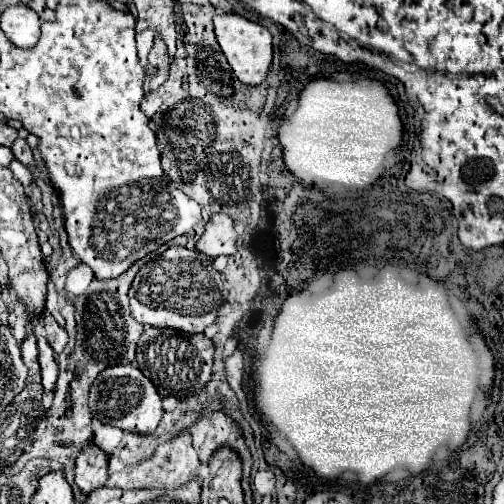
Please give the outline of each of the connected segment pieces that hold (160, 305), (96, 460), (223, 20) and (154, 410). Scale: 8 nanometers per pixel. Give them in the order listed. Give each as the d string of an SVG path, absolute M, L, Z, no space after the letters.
M170 247L156 259L140 267L130 287L130 311L132 317L150 327L172 327L184 333L202 333L218 317L218 309L224 305L220 293L222 277L212 267L212 259L200 257L200 253L186 247Z
M92 443L80 451L76 459L76 485L84 495L90 495L94 489L104 487L108 479L108 457Z
M222 13L214 17L214 33L216 33L216 41L222 49L222 53L226 55L232 71L236 73L236 77L246 83L246 85L260 85L272 65L272 35L266 27L248 21L242 15L236 13Z
M114 365L104 369L90 387L88 407L92 415L104 425L120 427L130 433L152 433L156 431L162 419L162 397L156 393L156 387L132 365Z

